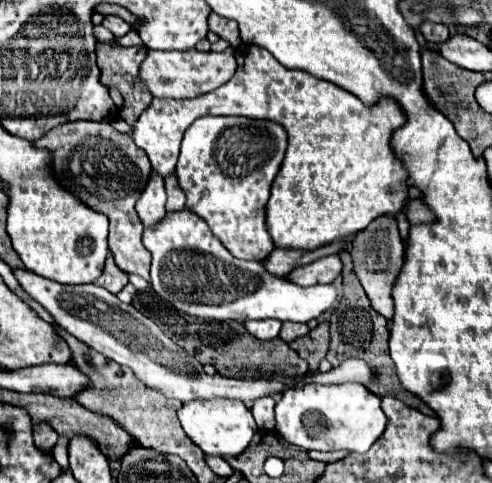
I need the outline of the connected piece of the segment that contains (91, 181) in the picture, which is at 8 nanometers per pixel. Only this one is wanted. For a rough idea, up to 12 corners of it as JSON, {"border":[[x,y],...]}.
{"border":[[72,121],[36,141],[54,173],[110,219],[124,273],[150,279],[134,209],[150,161],[110,123]]}

